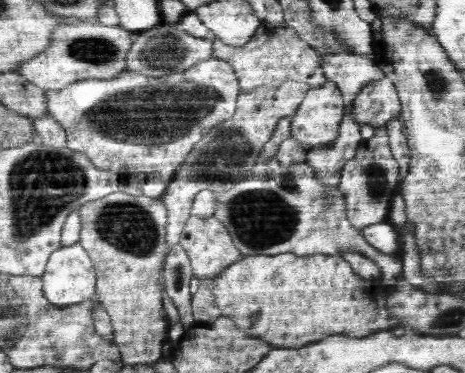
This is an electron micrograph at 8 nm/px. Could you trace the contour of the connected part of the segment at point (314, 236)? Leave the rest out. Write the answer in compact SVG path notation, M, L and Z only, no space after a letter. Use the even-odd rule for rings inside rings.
M276 157L259 158L255 167L237 180L231 190L215 193L217 209L214 216L227 227L235 246L245 257L285 253L295 253L297 256L313 253L342 256L345 251L357 251L381 268L381 283L392 287L397 278L402 278L401 255L389 255L371 246L362 230L349 222L339 186L329 189L314 174L313 167L307 162L285 167Z

